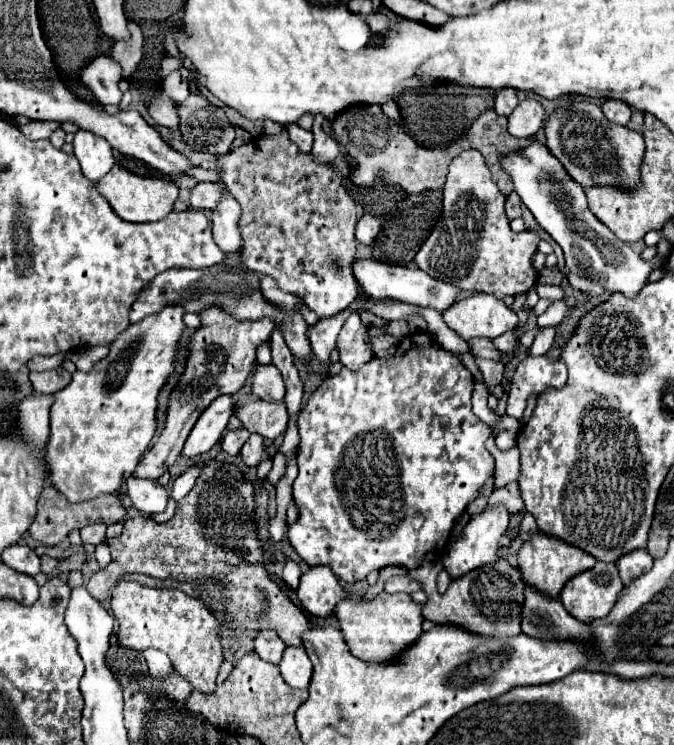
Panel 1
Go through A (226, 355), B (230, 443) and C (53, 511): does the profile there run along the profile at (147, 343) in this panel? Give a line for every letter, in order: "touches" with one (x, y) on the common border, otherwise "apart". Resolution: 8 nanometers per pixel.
A: touches (139, 459)
B: apart
C: touches (78, 501)

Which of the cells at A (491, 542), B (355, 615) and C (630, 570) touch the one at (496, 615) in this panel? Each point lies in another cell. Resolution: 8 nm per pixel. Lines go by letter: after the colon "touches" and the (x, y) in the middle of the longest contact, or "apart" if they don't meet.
A: touches (475, 569)
B: touches (422, 612)
C: apart

